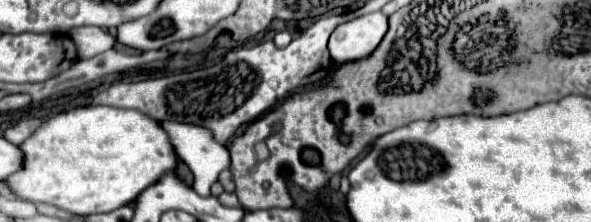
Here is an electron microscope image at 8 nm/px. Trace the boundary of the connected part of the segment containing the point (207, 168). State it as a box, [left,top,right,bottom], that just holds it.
[163,121,229,197]

